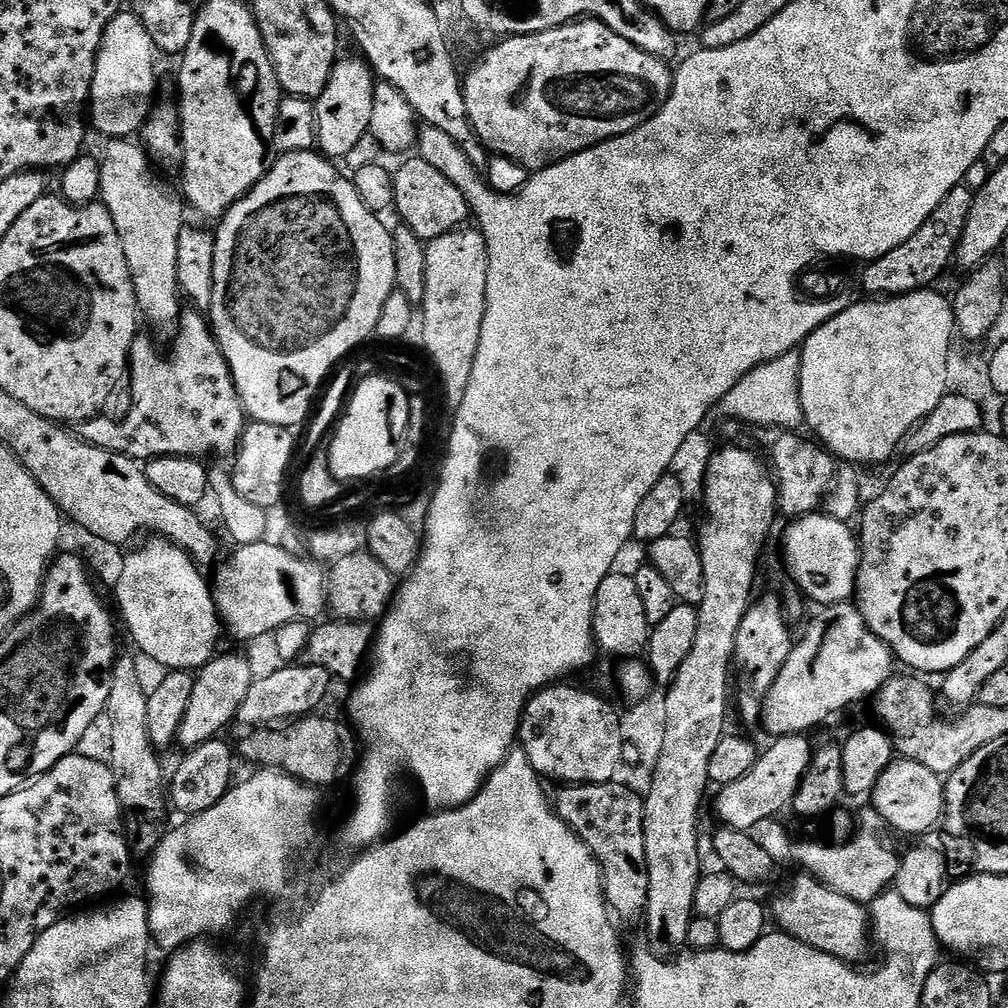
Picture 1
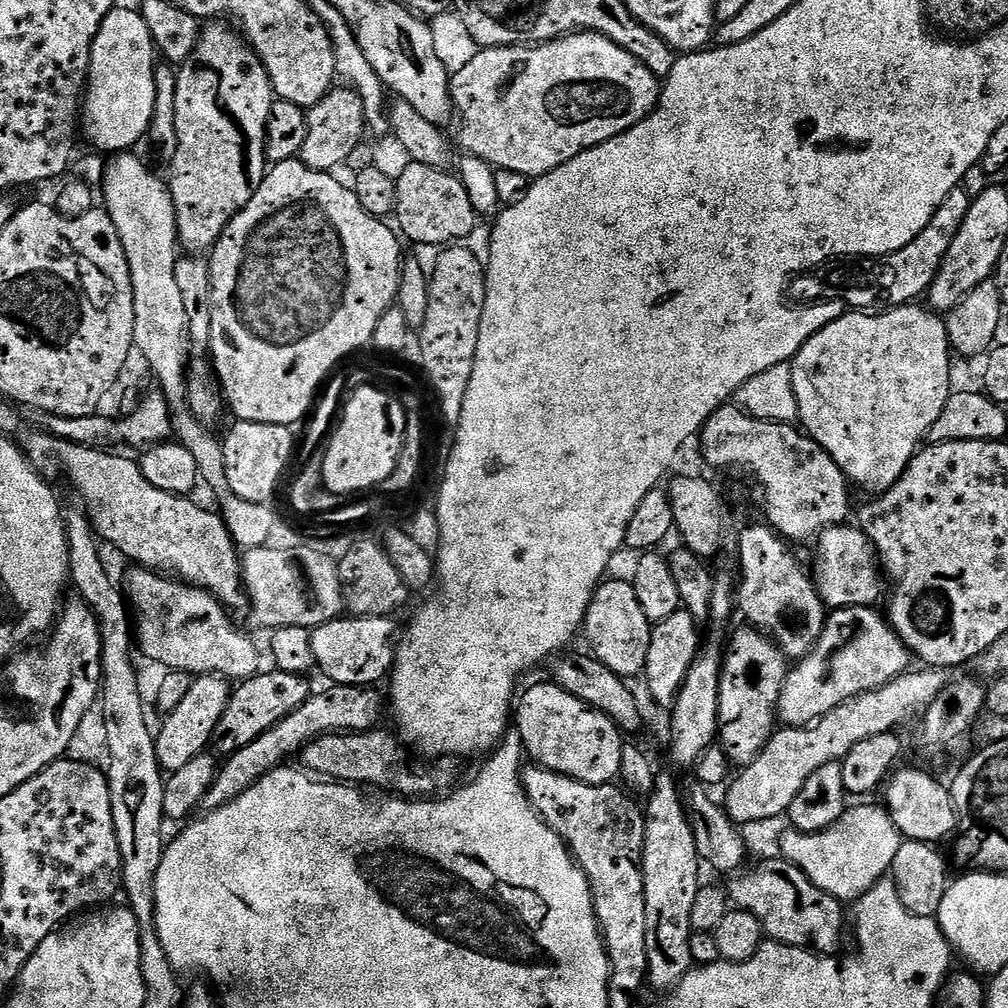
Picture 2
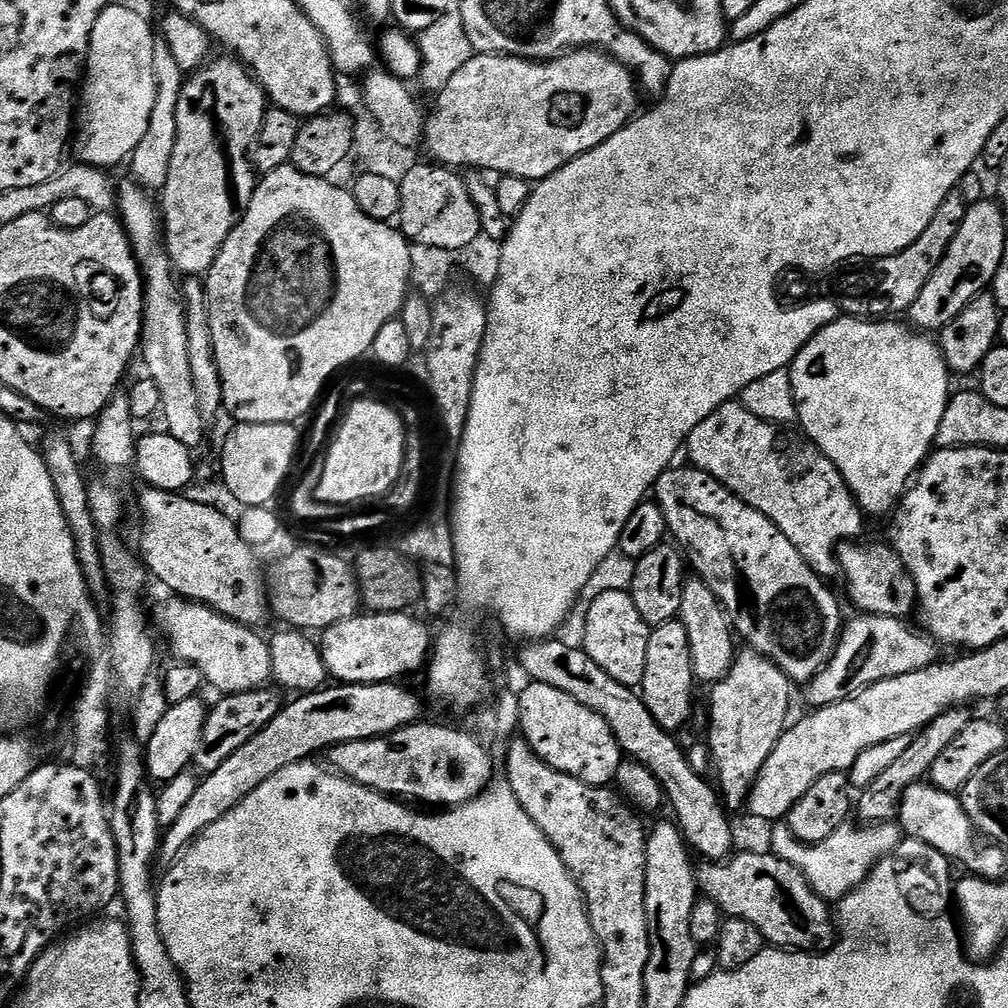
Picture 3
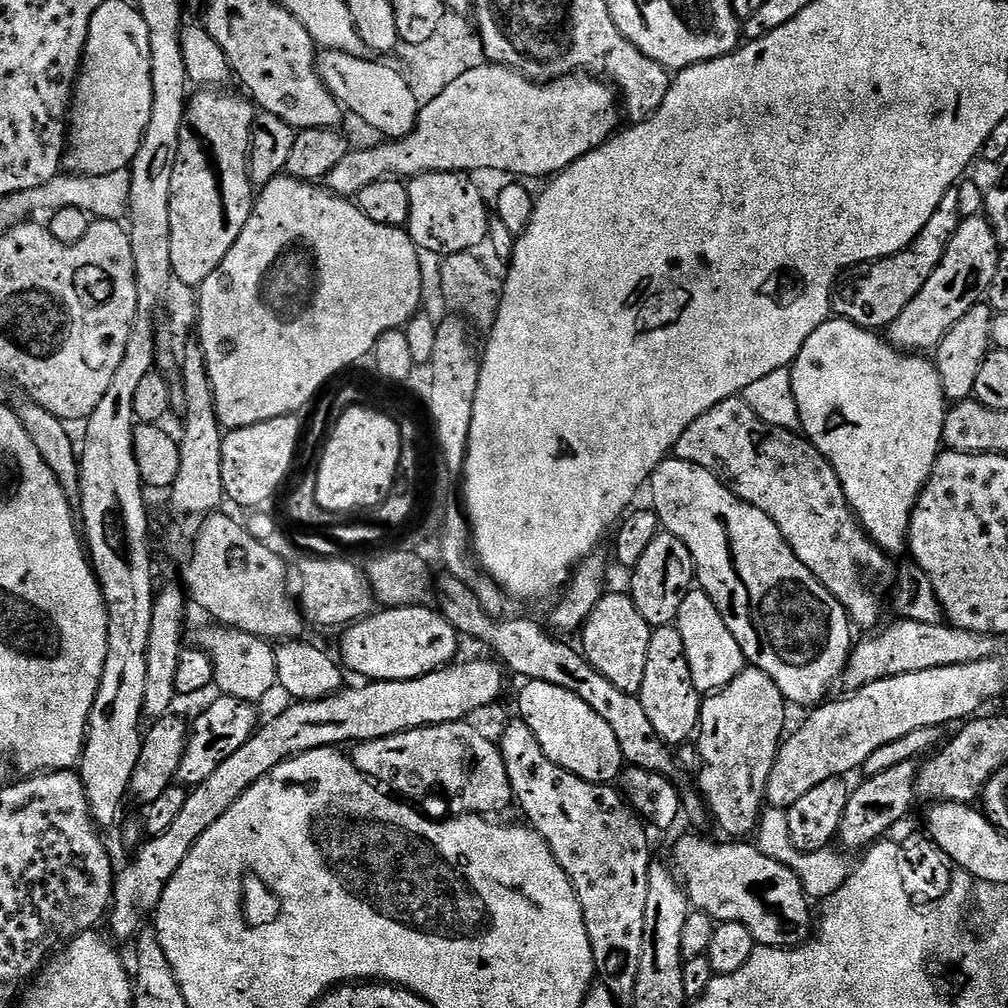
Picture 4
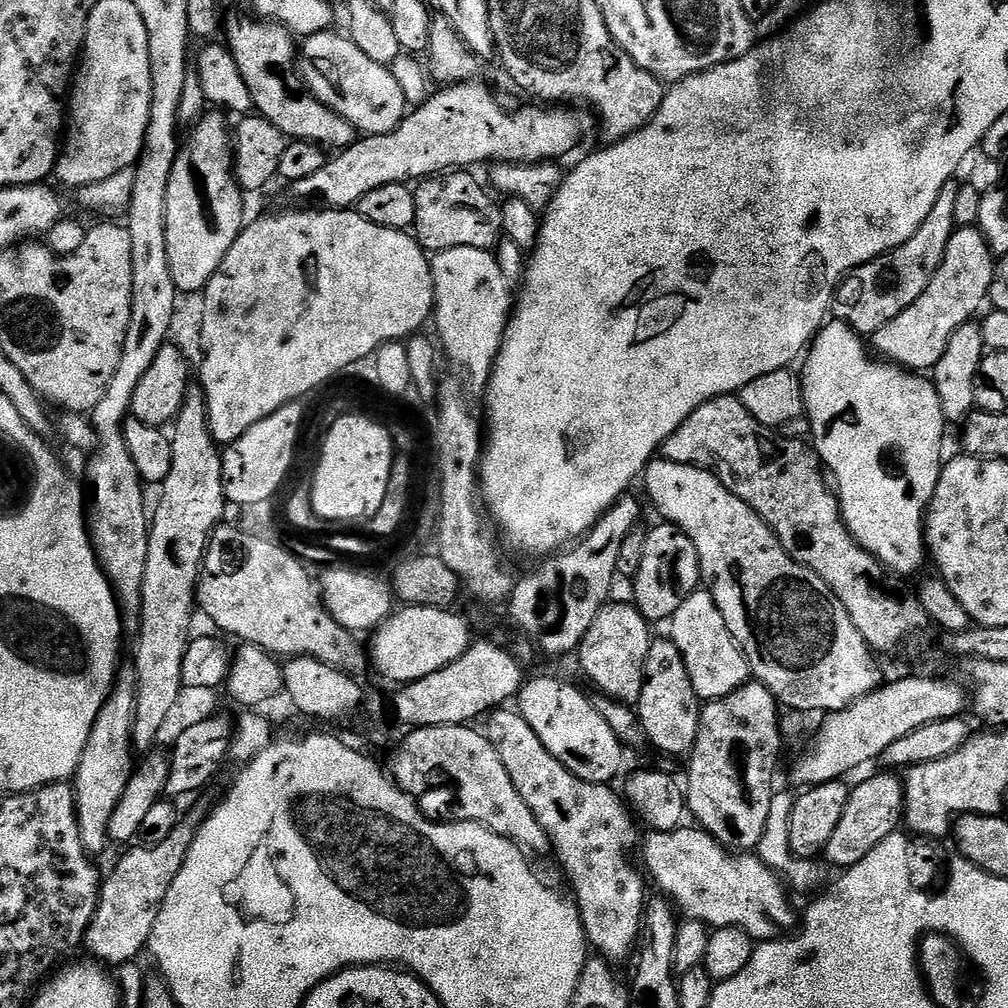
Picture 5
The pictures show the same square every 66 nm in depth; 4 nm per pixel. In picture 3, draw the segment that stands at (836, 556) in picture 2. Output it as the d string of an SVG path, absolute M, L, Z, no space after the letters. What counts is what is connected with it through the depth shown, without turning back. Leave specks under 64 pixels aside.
M845 542L838 548L838 568L844 572L844 588L855 611L869 616L889 616L904 620L917 607L914 578L891 547L867 548L864 542Z

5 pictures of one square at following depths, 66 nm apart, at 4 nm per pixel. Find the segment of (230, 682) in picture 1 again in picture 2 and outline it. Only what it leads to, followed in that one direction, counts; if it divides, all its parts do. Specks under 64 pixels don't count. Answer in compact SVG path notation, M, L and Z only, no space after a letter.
M197 676L193 679L186 698L182 698L182 702L178 702L178 706L174 706L174 710L163 717L164 725L160 732L158 728L155 733L158 762L165 773L182 770L186 762L201 755L211 745L212 735L226 710L229 695L229 681L222 676Z

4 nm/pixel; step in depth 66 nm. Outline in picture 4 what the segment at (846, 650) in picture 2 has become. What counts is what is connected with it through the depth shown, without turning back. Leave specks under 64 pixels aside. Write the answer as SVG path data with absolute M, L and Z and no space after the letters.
M897 619L896 624L889 628L881 627L873 631L865 640L857 639L852 645L852 652L848 655L848 665L844 668L842 684L848 687L848 690L865 688L867 684L873 684L879 680L885 680L891 676L901 676L902 674L914 674L918 670L934 670L938 666L954 666L955 664L965 664L966 662L975 662L982 660L985 656L994 656L1001 651L1001 637L990 634L978 634L970 630L954 628L947 623L923 624L913 620Z

